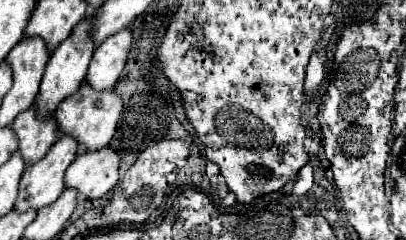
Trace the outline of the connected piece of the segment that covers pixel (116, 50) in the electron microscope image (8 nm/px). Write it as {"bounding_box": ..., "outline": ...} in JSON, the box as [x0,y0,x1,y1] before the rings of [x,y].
{"bounding_box":[86,29,132,91],"outline":[[[122,29],[114,37],[108,37],[102,45],[98,45],[88,67],[86,83],[92,89],[100,91],[114,89],[124,69],[130,45],[132,45],[130,29]]]}

